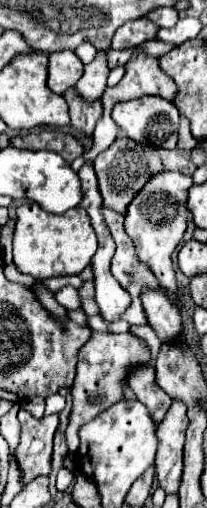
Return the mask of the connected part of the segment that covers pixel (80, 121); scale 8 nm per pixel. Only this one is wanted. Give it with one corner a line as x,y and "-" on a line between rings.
67,90
63,94
63,98
69,104
69,116
71,116
71,126
75,130
79,130
85,136
93,134
93,128
97,124
97,120
103,114
103,106
101,102
93,102
93,106
89,106
87,102
81,102
81,98
77,98
75,90

